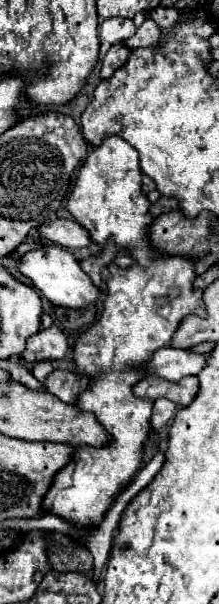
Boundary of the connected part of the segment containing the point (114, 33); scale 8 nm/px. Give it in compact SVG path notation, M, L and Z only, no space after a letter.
M112 17L102 21L100 25L100 37L102 41L114 45L114 43L122 43L126 39L130 39L136 33L136 25L132 19L122 19L122 17Z

